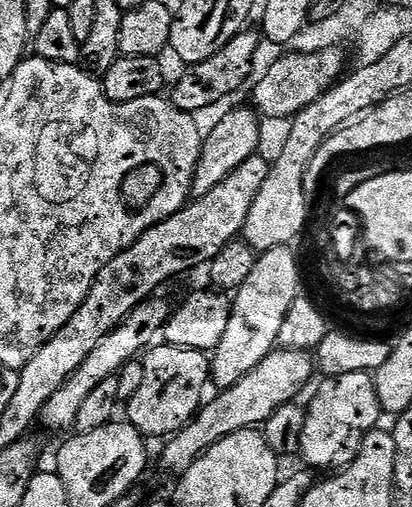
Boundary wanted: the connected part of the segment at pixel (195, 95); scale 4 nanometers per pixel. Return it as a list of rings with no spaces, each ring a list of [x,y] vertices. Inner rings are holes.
[[[252,27],[245,28],[233,41],[226,43],[222,51],[210,55],[210,59],[187,66],[170,94],[172,105],[181,109],[183,113],[200,115],[203,109],[208,109],[211,105],[226,100],[231,93],[238,92],[247,83],[248,76],[252,73],[252,64],[256,61],[256,52],[260,49],[262,37],[257,30],[256,33]]]

